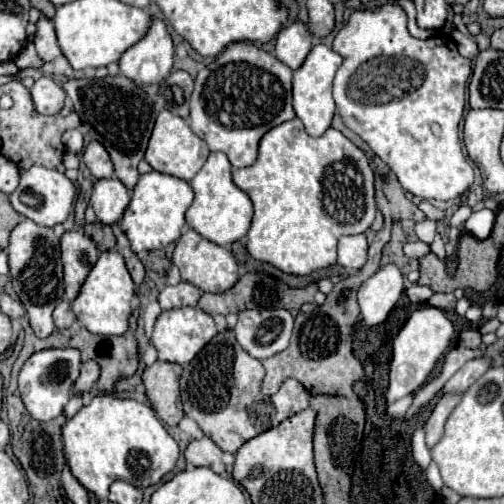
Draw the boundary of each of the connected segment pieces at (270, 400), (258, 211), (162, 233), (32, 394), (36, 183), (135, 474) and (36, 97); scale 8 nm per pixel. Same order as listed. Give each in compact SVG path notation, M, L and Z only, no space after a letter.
M221 331L207 347L183 367L181 401L187 417L197 421L201 431L227 453L237 453L243 443L279 425L283 419L309 407L309 391L295 379L287 379L275 395L261 393L261 361L239 347L233 331Z
M295 117L273 127L259 143L259 157L255 165L233 171L233 181L253 201L255 215L247 233L247 251L253 259L271 263L283 273L309 275L313 271L337 263L337 241L343 235L365 233L375 219L375 191L373 171L369 159L357 149L341 131L327 129L321 137L305 133L303 123Z
M159 171L141 175L133 189L131 203L121 221L121 229L129 237L131 249L135 253L143 249L153 251L153 249L163 249L169 243L177 241L181 237L181 229L185 225L185 211L189 209L191 201L193 201L193 189L187 181Z
M45 349L27 359L19 373L19 391L29 415L37 421L51 421L63 413L71 389L79 377L81 357L77 349Z
M33 165L31 169L27 169L23 173L23 177L19 181L19 187L9 195L9 201L11 201L15 211L29 217L37 225L53 227L57 223L63 223L69 217L71 207L75 203L75 185L57 169Z
M95 395L63 425L65 459L79 483L99 501L107 499L113 481L123 479L139 489L159 483L175 469L181 455L177 441L165 431L155 411L135 399Z
M41 77L31 87L31 97L33 97L33 103L35 103L39 113L55 115L55 113L59 113L63 109L65 91L63 91L61 85L55 83L55 79Z

